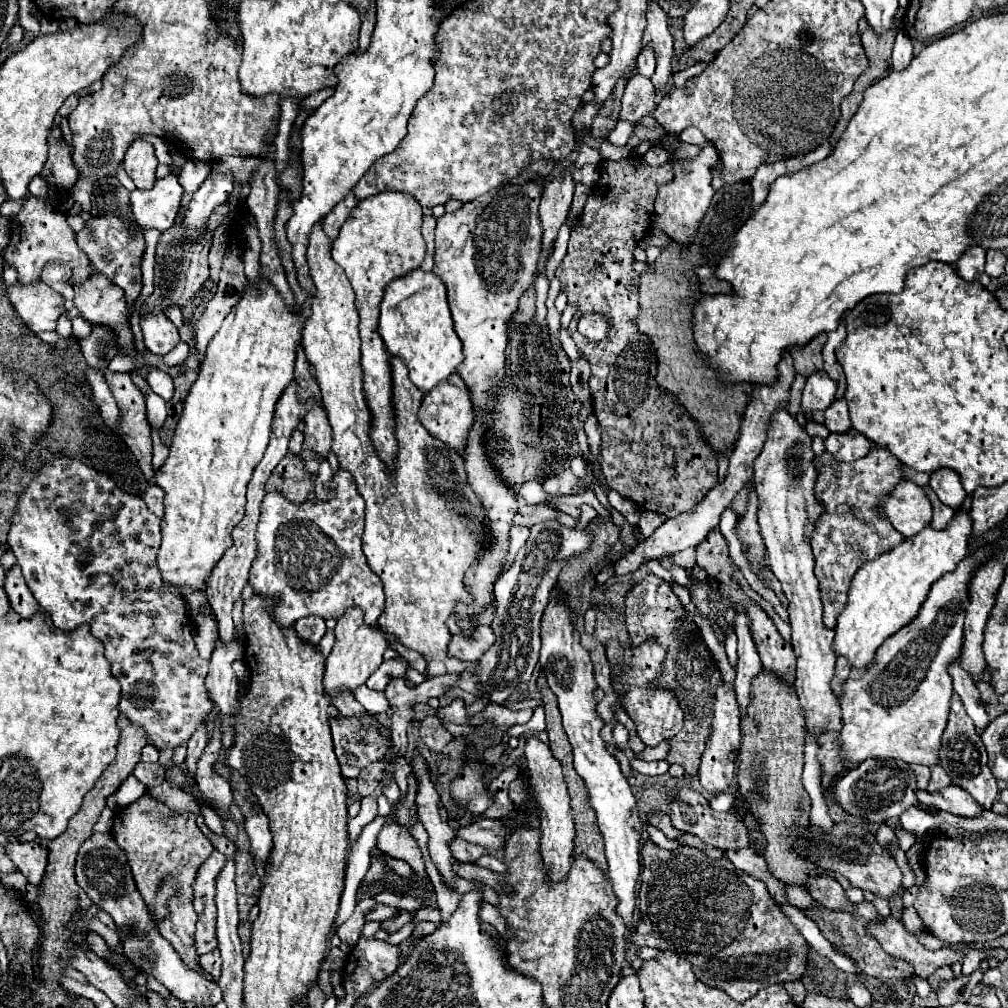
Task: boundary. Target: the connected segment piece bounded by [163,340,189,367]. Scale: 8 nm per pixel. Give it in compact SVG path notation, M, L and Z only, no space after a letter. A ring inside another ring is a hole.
M180 340L176 347L163 357L164 363L169 367L179 365L184 362L188 354L189 347L187 343Z

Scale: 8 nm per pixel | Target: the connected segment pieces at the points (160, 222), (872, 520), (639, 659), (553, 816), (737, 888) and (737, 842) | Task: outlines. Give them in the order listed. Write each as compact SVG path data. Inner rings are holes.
M166 175L158 179L156 185L148 191L134 189L130 193L130 203L134 219L142 229L166 231L174 225L174 219L180 211L184 189L180 187L176 175Z
M874 445L866 457L854 463L838 463L830 457L830 453L824 453L822 459L814 459L814 463L820 473L816 481L816 497L818 503L824 507L824 513L816 523L812 549L816 557L816 577L820 581L824 603L824 625L834 629L838 615L846 607L846 593L854 573L862 567L862 563L890 551L904 539L896 533L890 521L876 513L878 501L882 501L882 497L886 497L886 493L902 481L902 463L888 449L878 445Z
M616 639L606 643L606 657L610 663L610 675L624 685L622 707L636 725L636 733L646 747L656 747L660 741L680 733L684 725L684 713L678 707L678 699L672 691L654 687L654 681L662 675L662 661L666 649L656 639L646 639L642 645L622 645ZM628 667L628 671L626 671Z
M536 737L526 741L526 763L530 773L530 785L534 791L538 815L540 815L540 831L542 831L542 857L550 867L550 881L560 881L570 869L570 855L574 851L574 821L570 815L570 797L566 791L564 775L560 761L552 755L550 747Z
M646 841L640 857L640 919L630 943L678 953L692 965L700 981L726 991L738 1003L768 985L786 983L786 955L790 955L790 979L804 979L804 969L810 965L806 961L810 947L760 879L736 869L728 857L710 859L692 847L668 851L654 841ZM798 953L804 959L798 959Z
M685 786L677 789L677 797L672 799L668 815L670 815L670 821L672 821L672 825L676 829L692 833L692 835L704 839L712 847L720 847L720 849L728 849L730 847L730 849L736 849L736 847L746 847L750 843L748 831L746 831L744 823L733 811L714 812L709 806L708 800L691 787Z

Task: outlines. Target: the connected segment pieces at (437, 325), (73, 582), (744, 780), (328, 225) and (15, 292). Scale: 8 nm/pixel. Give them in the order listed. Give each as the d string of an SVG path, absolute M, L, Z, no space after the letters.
M414 269L406 277L398 277L386 285L380 303L378 333L390 355L404 359L410 381L422 391L430 391L448 375L452 375L462 361L462 343L454 331L454 321L448 309L446 287L438 275Z
M54 457L48 463L44 463L44 467L40 469L40 473L26 485L24 493L18 499L18 507L12 515L12 525L8 531L8 547L14 551L18 565L22 567L26 585L30 587L30 591L34 593L36 601L40 603L40 607L52 617L52 623L62 629L62 631L72 631L78 625L86 623L90 625L90 631L94 637L98 637L104 647L106 647L106 659L112 661L112 673L114 677L120 681L122 685L122 699L120 699L120 711L134 723L144 727L144 731L148 733L150 743L156 749L176 749L176 745L184 745L188 743L188 739L192 737L194 729L198 727L198 721L212 711L212 701L208 699L206 687L204 687L204 679L208 675L208 661L204 661L194 645L192 639L192 629L188 629L190 625L190 617L186 613L184 607L184 599L180 597L180 593L174 587L166 587L162 583L162 577L158 573L158 565L156 565L156 553L158 553L158 545L160 545L160 517L156 517L146 503L138 497L138 495L130 495L126 491L122 491L120 487L114 485L112 479L108 479L104 473L76 461L70 457Z
M760 671L752 679L752 693L750 693L750 705L746 715L740 721L742 729L742 741L738 751L738 783L742 797L750 803L750 811L754 813L756 821L760 823L760 831L766 835L766 849L764 859L768 863L768 869L774 877L778 877L784 883L800 885L806 881L806 873L814 871L816 867L808 861L802 861L796 853L790 851L790 829L794 825L808 825L810 819L810 797L802 787L802 767L804 767L804 715L802 707L798 703L798 695L794 687L782 687L782 679L776 677L770 671Z
M348 193L348 195L346 195L340 203L336 203L334 209L326 215L326 219L324 219L324 231L326 231L326 235L328 235L330 239L336 239L342 223L346 221L350 209L354 209L356 203L358 203L358 197L356 197L354 193Z
M44 281L32 285L14 283L8 287L8 299L32 333L56 331L58 317L64 313L64 297Z

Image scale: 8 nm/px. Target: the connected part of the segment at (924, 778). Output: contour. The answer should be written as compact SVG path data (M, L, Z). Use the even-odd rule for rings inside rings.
M912 765L912 771L916 775L916 783L918 783L918 789L926 789L928 781L930 781L930 769L926 765Z

